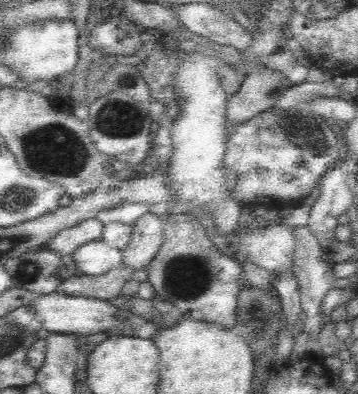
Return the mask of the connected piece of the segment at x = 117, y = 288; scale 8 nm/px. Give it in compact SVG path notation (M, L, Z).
M123 262L103 276L73 276L59 284L55 294L61 296L83 296L83 298L97 298L97 300L117 300L123 292L123 286L131 280L135 270L127 268Z

